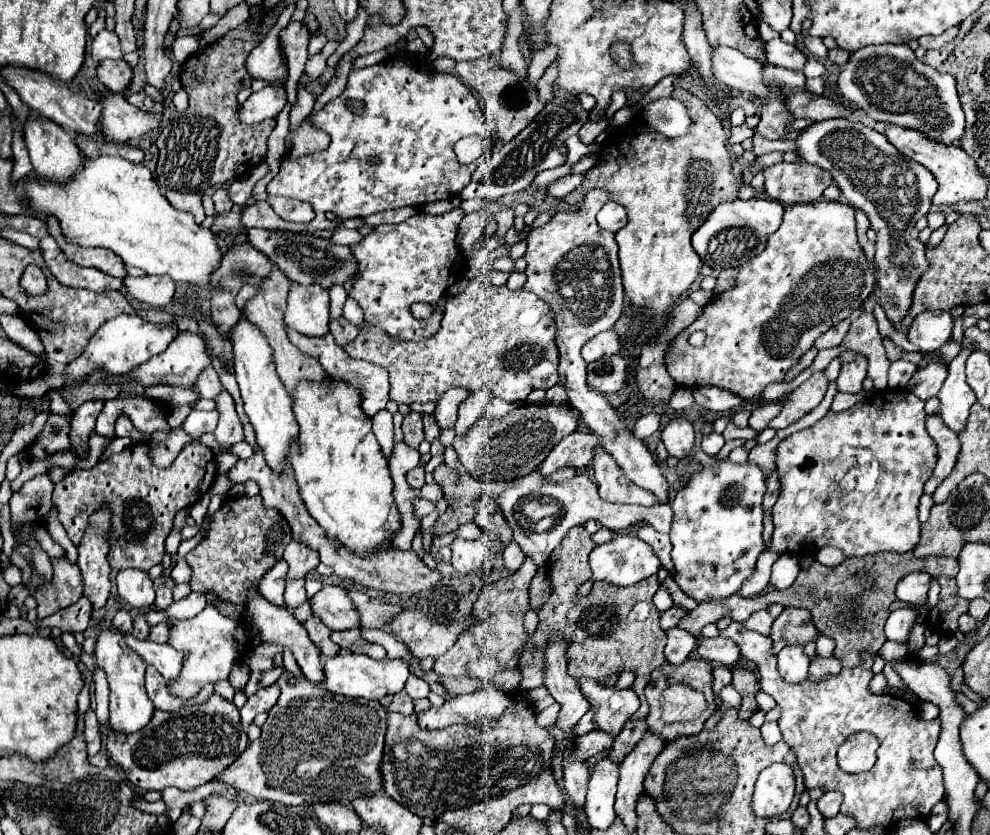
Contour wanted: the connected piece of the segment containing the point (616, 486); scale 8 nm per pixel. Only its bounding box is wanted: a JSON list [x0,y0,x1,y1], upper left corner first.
[593,449,657,505]

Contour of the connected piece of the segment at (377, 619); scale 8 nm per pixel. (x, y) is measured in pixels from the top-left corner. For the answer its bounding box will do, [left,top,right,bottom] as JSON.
[349,591,407,629]

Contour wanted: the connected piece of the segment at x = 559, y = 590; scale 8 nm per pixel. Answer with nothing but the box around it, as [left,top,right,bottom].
[518,525,667,719]

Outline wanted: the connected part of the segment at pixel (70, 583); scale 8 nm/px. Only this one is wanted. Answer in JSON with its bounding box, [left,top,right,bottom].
[33,557,83,619]

